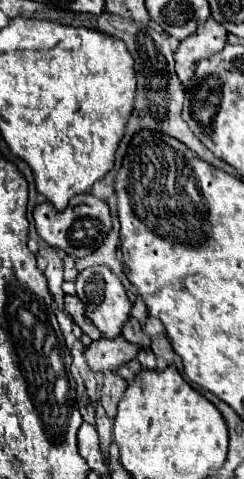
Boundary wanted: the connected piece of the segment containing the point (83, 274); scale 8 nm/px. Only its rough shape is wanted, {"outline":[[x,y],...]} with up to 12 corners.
{"outline":[[106,265],[76,277],[76,293],[106,339],[120,335],[132,303]]}

